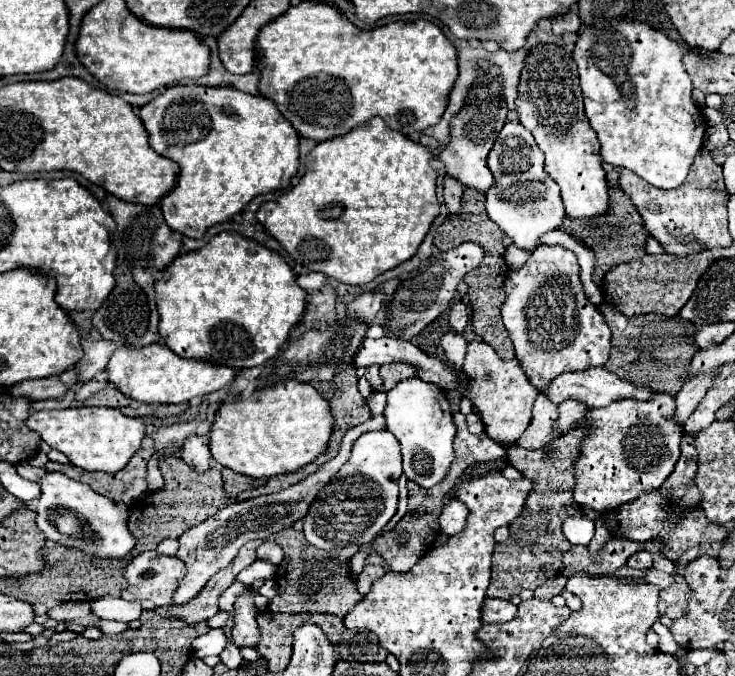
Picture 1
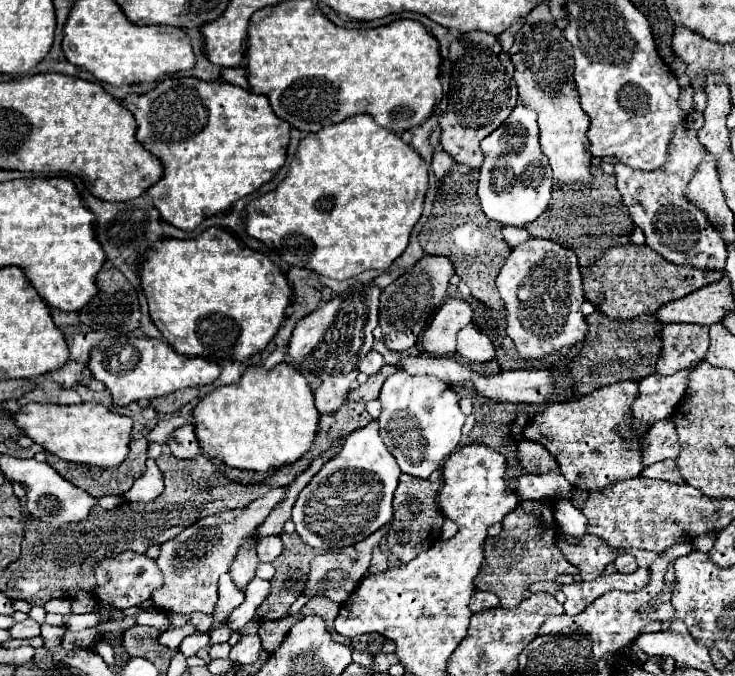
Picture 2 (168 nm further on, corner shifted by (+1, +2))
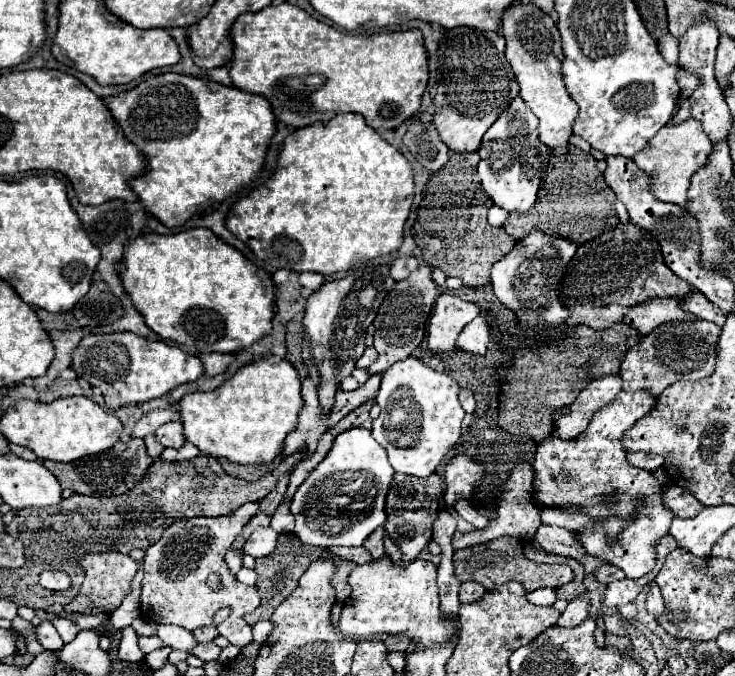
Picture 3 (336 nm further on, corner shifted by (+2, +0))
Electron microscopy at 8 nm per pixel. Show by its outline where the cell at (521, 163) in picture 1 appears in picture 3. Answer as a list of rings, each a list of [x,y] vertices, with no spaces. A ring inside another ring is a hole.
[[[519,95],[487,129],[477,153],[481,155],[477,173],[481,177],[483,189],[493,199],[493,203],[509,213],[527,213],[537,201],[539,183],[543,179],[543,173],[547,171],[549,151],[537,137],[537,117]]]

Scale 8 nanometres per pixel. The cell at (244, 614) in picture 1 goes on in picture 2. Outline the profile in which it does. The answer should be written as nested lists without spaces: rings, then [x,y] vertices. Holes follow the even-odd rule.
[[[252,533],[248,537],[248,543],[244,543],[244,547],[238,551],[236,559],[232,561],[232,567],[230,567],[230,575],[232,575],[232,581],[234,585],[246,593],[246,587],[248,583],[254,579],[256,575],[256,567],[258,567],[258,555],[256,555],[256,545],[254,545],[254,535]]]

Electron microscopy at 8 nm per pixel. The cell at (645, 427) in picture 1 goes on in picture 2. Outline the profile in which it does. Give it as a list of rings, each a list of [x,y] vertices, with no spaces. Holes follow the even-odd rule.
[[[624,381],[608,385],[604,389],[596,389],[572,403],[548,405],[542,413],[534,415],[528,421],[524,439],[544,445],[556,457],[562,475],[574,489],[586,493],[604,493],[608,485],[620,479],[638,477],[644,469],[640,443],[646,431],[634,431],[636,417],[630,409],[636,397],[638,381]]]

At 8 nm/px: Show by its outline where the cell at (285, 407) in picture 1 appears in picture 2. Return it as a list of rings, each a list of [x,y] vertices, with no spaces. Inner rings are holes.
[[[286,363],[270,371],[264,367],[248,367],[236,385],[226,385],[204,395],[192,415],[204,453],[228,467],[262,473],[290,465],[310,451],[320,421],[308,381]]]

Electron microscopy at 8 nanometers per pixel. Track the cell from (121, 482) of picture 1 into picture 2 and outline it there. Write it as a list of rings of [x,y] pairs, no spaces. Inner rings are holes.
[[[132,439],[130,441],[130,455],[126,461],[116,467],[116,469],[98,469],[98,467],[88,467],[88,465],[76,465],[58,459],[56,455],[48,457],[48,463],[70,483],[76,487],[82,487],[94,497],[104,497],[104,495],[124,495],[138,477],[144,475],[146,471],[146,449],[148,441],[142,439]]]

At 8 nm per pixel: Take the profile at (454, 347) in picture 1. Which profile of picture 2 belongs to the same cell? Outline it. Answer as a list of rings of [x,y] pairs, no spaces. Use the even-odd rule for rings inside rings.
[[[446,299],[436,311],[428,329],[422,333],[422,347],[432,355],[450,355],[456,351],[456,335],[472,321],[472,307],[464,299]]]

